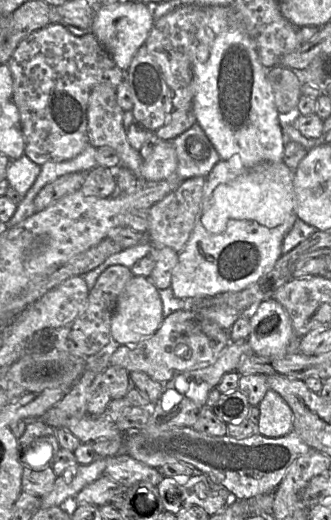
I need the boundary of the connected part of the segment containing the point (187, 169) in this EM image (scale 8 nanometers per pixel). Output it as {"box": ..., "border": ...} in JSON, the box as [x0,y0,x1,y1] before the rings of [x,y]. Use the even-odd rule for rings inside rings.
{"box":[172,123,222,180],"border":[[[198,123],[174,138],[172,144],[178,160],[174,178],[180,180],[207,177],[214,166],[222,160]]]}

